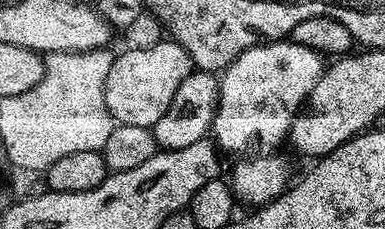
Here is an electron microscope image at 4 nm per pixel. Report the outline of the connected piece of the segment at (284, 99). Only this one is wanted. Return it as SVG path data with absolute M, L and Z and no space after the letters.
M289 40L264 42L248 48L235 62L227 66L220 78L218 88L218 111L214 117L212 138L219 151L230 154L246 154L234 162L228 173L228 181L239 203L247 202L250 208L259 208L285 194L291 185L290 166L278 154L270 154L282 141L287 141L292 127L299 117L298 109L307 105L314 85L324 71L323 55L312 48L304 48Z

